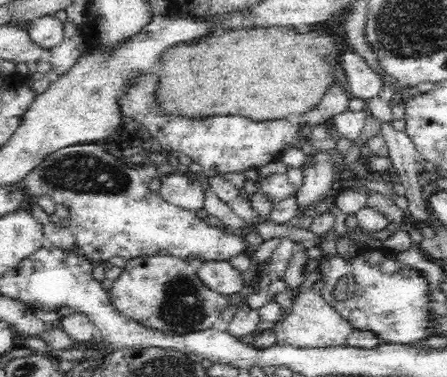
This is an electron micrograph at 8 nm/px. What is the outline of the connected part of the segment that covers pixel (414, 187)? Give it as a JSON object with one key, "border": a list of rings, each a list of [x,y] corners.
{"border":[[[388,122],[381,124],[381,135],[388,146],[388,156],[393,167],[399,172],[401,183],[407,189],[407,203],[409,216],[417,223],[426,222],[428,215],[427,196],[423,196],[424,182],[420,179],[420,161],[413,139],[407,131],[395,130]]]}

